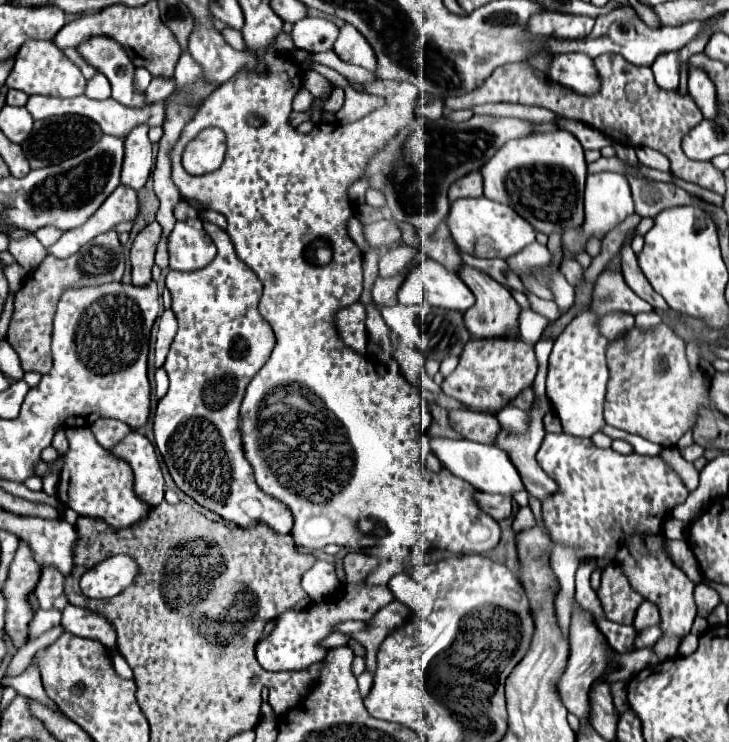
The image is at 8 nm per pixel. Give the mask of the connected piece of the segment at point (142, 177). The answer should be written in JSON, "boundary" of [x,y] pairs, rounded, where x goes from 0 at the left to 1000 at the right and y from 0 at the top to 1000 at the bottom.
{"boundary":[[[187,170],[173,186],[167,248],[192,256],[209,232],[209,194],[203,189],[203,170]]]}

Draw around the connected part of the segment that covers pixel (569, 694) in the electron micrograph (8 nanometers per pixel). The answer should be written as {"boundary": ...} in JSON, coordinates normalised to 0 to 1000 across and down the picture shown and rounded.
{"boundary":[[[807,825],[787,827],[785,838],[782,838],[782,884],[779,884],[776,900],[763,922],[765,938],[779,960],[790,962],[793,968],[801,968],[807,962],[809,922],[815,914],[823,914],[831,906],[831,895],[834,895],[834,868],[831,868],[831,860],[815,844],[812,830]]]}

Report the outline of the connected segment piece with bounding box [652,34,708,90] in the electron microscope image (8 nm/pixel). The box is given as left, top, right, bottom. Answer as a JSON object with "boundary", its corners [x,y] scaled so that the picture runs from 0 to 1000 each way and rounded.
{"boundary":[[[968,46],[948,55],[942,62],[930,67],[930,70],[919,70],[919,73],[908,73],[897,81],[894,86],[894,97],[900,102],[900,113],[911,121],[925,121],[930,119],[933,111],[933,92],[938,84],[947,81],[947,75],[960,73],[968,62]]]}

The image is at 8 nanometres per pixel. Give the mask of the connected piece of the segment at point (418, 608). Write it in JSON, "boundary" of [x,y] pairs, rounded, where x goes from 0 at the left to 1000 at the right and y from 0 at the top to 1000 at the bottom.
{"boundary":[[[549,771],[549,774],[538,776],[532,784],[532,792],[538,795],[543,809],[549,809],[551,814],[557,814],[565,822],[568,830],[587,830],[590,827],[593,811],[587,806],[587,798],[573,784],[568,784],[560,774]]]}

